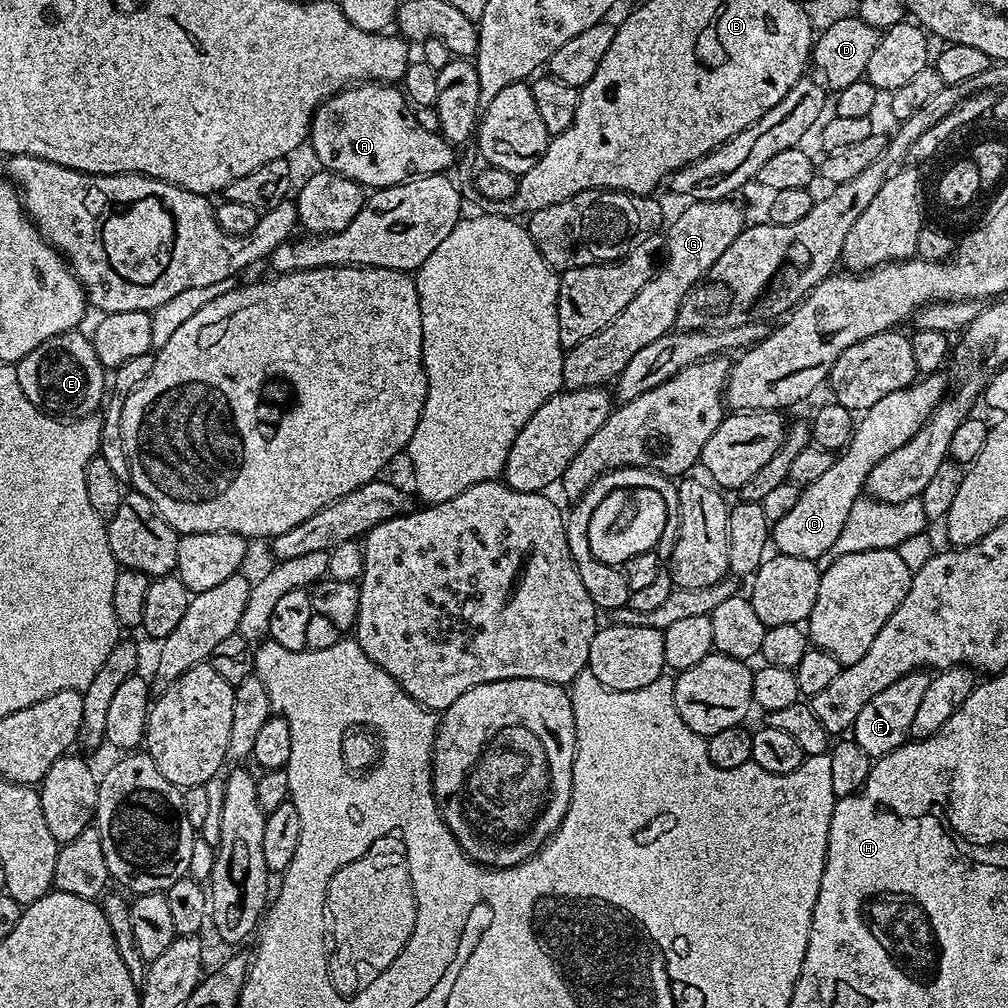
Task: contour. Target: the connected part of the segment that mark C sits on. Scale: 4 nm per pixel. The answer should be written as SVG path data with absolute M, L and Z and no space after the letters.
M933 374L917 379L902 390L894 390L894 394L886 394L886 398L874 402L874 406L863 412L856 420L856 429L852 431L850 442L833 459L830 470L826 470L818 482L803 485L798 502L790 509L790 514L771 525L770 540L779 555L815 561L820 555L826 554L837 541L850 515L850 506L861 499L872 467L882 462L886 454L898 450L898 446L910 442L932 417L940 401L945 399L949 388L942 377Z

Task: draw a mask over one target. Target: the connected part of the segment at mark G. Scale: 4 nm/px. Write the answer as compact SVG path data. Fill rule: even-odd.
M693 200L676 216L676 221L669 223L668 257L664 265L659 265L658 271L651 280L634 294L634 298L598 334L590 334L590 338L582 338L574 347L564 354L562 378L565 389L598 388L608 386L616 377L626 370L626 362L638 354L650 342L658 342L667 332L677 327L679 308L687 294L697 284L704 280L708 271L722 254L726 253L741 231L746 227L744 212L738 205L727 200Z

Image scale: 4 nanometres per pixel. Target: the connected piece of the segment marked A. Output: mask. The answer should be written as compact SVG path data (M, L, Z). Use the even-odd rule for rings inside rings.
M357 82L329 96L312 114L311 144L313 154L320 159L321 169L350 178L368 190L389 188L418 176L447 173L454 152L453 145L439 132L422 130L422 126L418 126L418 118L406 103L403 91L388 82Z

